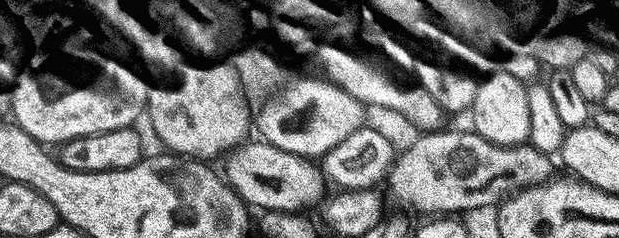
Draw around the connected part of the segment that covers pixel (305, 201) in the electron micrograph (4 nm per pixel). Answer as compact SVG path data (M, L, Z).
M265 141L254 142L247 142L225 160L226 179L230 182L227 184L243 203L251 208L259 207L259 212L262 213L267 211L306 213L309 212L309 207L317 208L327 198L328 180L321 166L313 158L286 153L283 149L274 148Z

